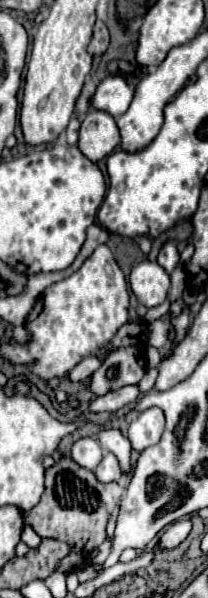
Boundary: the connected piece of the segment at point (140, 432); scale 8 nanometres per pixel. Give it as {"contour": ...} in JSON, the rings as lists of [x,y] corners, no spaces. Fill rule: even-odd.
{"contour":[[[151,407],[143,411],[129,427],[129,441],[135,451],[143,451],[151,445],[155,445],[161,439],[165,427],[165,415],[159,407]]]}

